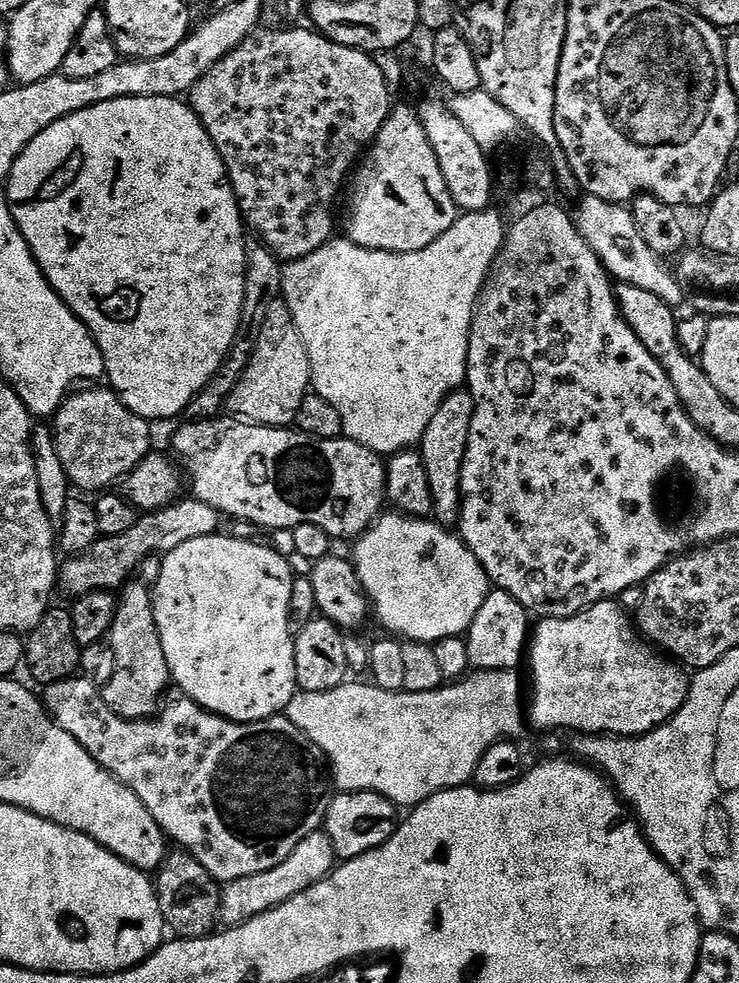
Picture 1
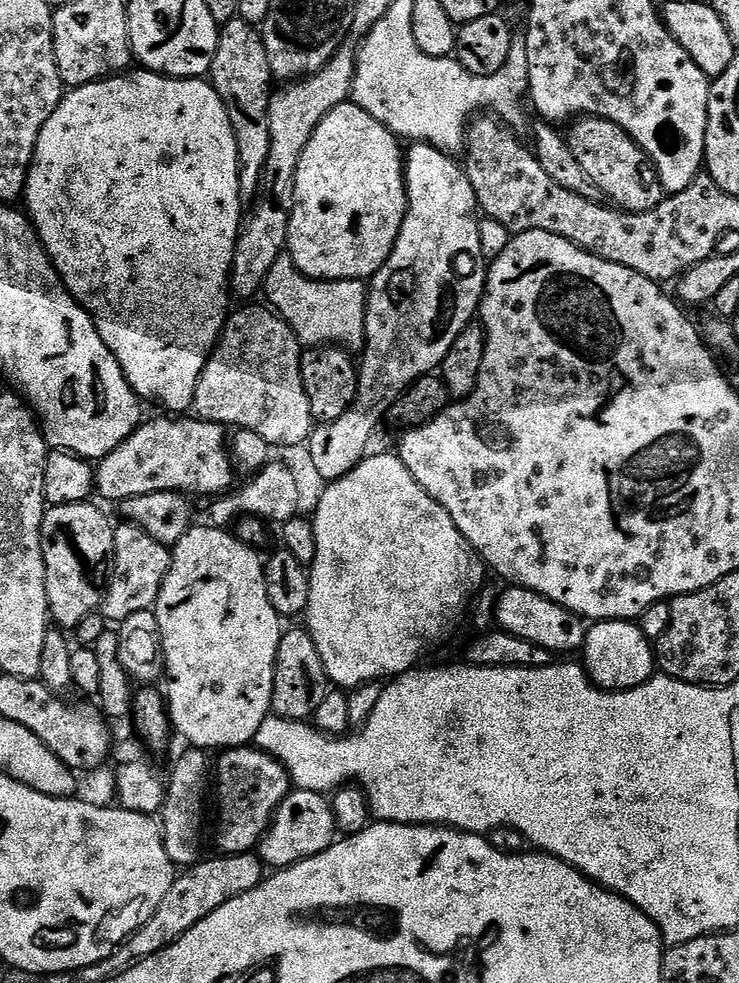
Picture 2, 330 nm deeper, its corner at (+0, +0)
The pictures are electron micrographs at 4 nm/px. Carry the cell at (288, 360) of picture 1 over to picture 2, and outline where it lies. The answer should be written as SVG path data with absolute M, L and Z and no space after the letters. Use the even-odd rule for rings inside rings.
M244 306L241 312L233 311L231 315L229 315L224 330L220 334L220 339L215 347L213 347L212 354L209 356L206 366L202 370L200 381L196 387L195 415L202 420L209 420L215 424L223 424L229 429L237 427L236 429L258 434L258 438L262 438L276 450L280 450L280 448L296 448L299 444L300 447L307 445L309 438L312 437L314 421L312 411L310 410L310 398L306 398L306 386L302 386L302 374L300 373L302 345L300 341L297 340L296 335L292 333L292 327L287 324L285 320L281 320L275 311L269 310L267 307L264 307L265 309L248 307L252 306Z

